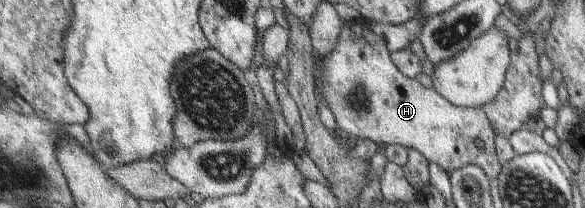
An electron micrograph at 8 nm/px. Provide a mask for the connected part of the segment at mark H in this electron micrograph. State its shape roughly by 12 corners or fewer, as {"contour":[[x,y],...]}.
{"contour":[[362,20],[313,58],[336,127],[447,173],[502,166],[478,107],[409,79]]}

